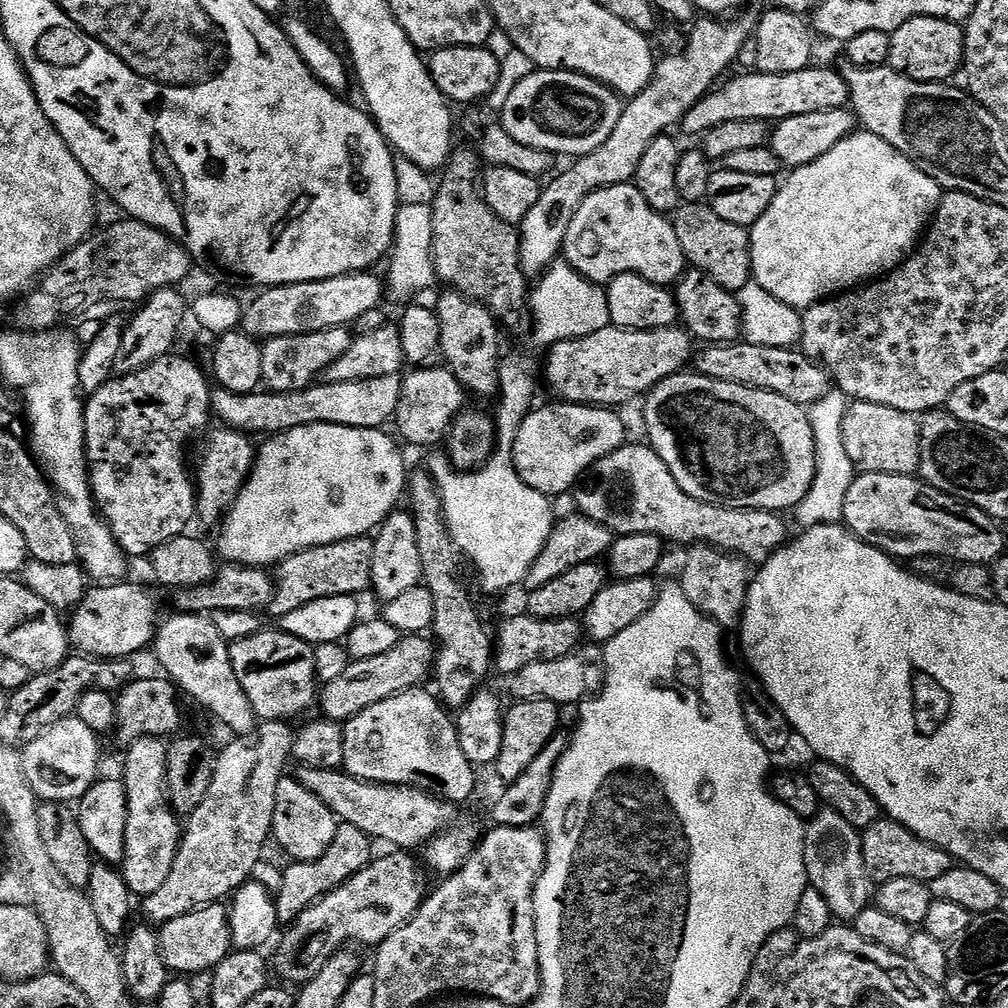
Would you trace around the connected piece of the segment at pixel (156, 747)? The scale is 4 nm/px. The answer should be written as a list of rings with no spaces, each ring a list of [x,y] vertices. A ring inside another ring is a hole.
[[[156,738],[141,739],[131,745],[132,757],[128,760],[129,776],[126,776],[126,787],[130,801],[128,818],[130,847],[126,852],[122,875],[127,880],[128,887],[140,898],[158,892],[164,887],[170,876],[170,872],[167,872],[164,867],[167,864],[177,863],[178,849],[182,844],[182,827],[180,828],[175,814],[172,813],[174,808],[165,789],[164,792],[160,789],[163,784],[165,787],[166,777],[170,772],[169,761],[168,764],[164,761],[164,748],[160,744],[163,743]],[[164,775],[166,775],[165,780]]]

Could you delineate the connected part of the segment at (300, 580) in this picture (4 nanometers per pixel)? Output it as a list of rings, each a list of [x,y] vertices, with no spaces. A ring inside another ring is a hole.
[[[359,536],[353,540],[343,540],[334,542],[326,546],[311,548],[305,552],[299,552],[297,556],[292,556],[283,561],[284,577],[279,577],[276,585],[276,594],[272,597],[270,612],[273,612],[276,618],[286,614],[294,614],[302,606],[310,606],[310,602],[318,602],[318,598],[334,598],[338,594],[350,594],[356,596],[360,592],[367,592],[372,588],[372,570],[374,561],[377,559],[378,552],[374,547],[372,549],[371,539]]]

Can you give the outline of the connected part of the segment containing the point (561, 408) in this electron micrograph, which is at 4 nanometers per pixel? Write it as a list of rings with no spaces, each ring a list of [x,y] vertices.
[[[555,403],[529,411],[511,451],[516,473],[532,488],[545,494],[574,487],[583,472],[592,467],[595,469],[611,454],[625,447],[627,440],[624,439],[628,436],[619,411],[591,404]]]

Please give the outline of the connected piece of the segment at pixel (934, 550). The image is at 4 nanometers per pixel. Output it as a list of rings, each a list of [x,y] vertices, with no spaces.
[[[865,472],[857,475],[845,498],[843,523],[848,531],[901,561],[912,560],[915,556],[945,556],[946,559],[952,560],[951,562],[994,565],[995,560],[1004,552],[1004,532],[1000,529],[1003,527],[987,514],[981,515],[979,524],[971,516],[973,513],[957,497],[941,492],[937,485],[927,479],[916,479],[915,475],[895,476],[885,472]]]

